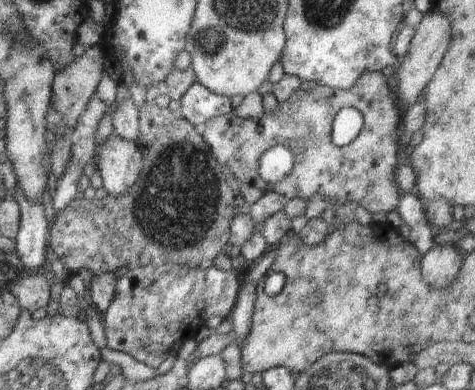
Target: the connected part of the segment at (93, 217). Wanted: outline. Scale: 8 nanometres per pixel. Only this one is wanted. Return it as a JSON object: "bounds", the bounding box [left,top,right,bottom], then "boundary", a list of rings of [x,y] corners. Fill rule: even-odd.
{"bounds":[48,49,243,276],"boundary":[[[183,49],[178,53],[174,61],[174,69],[165,80],[160,81],[154,86],[146,87],[146,99],[143,105],[140,107],[139,125],[138,125],[138,136],[134,141],[140,149],[141,155],[143,156],[142,168],[139,172],[138,180],[132,185],[132,188],[127,190],[127,194],[124,196],[112,196],[108,195],[101,200],[88,200],[87,198],[74,200],[57,213],[55,221],[48,227],[48,246],[51,247],[55,252],[55,255],[59,257],[63,267],[69,271],[69,273],[78,273],[79,269],[87,267],[89,271],[93,271],[95,276],[113,272],[118,267],[123,266],[126,269],[134,268],[137,266],[154,265],[155,267],[161,267],[163,264],[175,264],[180,266],[189,266],[190,268],[211,268],[213,267],[213,259],[217,253],[222,250],[229,249],[230,241],[230,223],[232,217],[243,207],[240,199],[233,194],[230,184],[225,180],[224,175],[221,173],[221,165],[214,158],[213,152],[210,150],[209,144],[201,137],[200,129],[189,123],[185,119],[176,118],[168,109],[165,107],[159,107],[155,103],[154,98],[159,97],[160,94],[171,93],[171,97],[183,97],[183,93],[187,93],[187,88],[196,81],[196,74],[192,68],[192,61],[190,55]]]}

